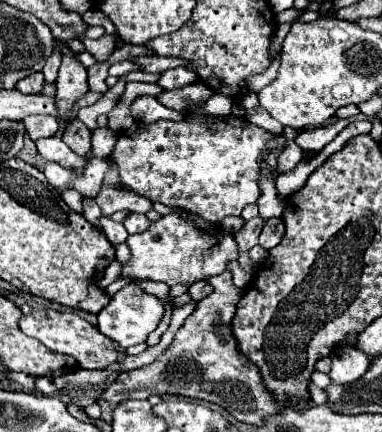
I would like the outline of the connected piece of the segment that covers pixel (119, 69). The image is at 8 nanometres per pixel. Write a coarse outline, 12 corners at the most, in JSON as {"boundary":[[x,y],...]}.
{"boundary":[[129,60],[117,62],[109,68],[111,76],[125,76],[131,70],[139,70]]}

